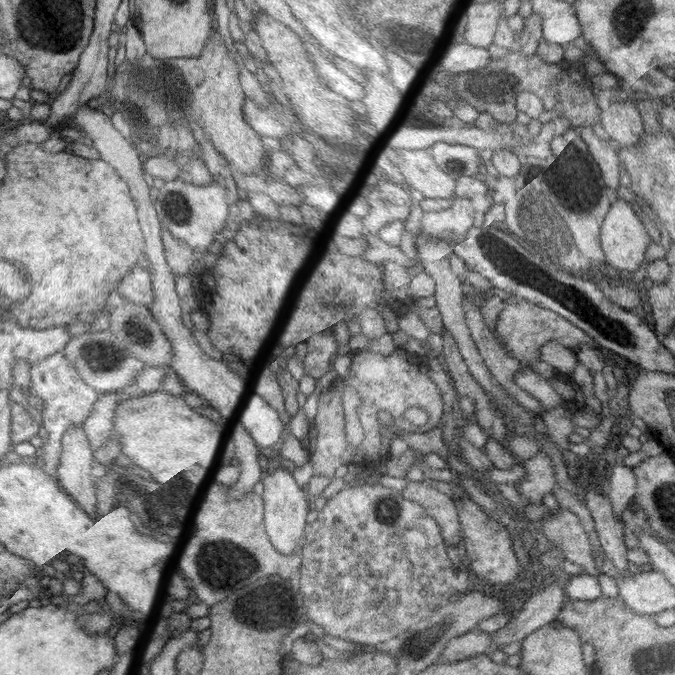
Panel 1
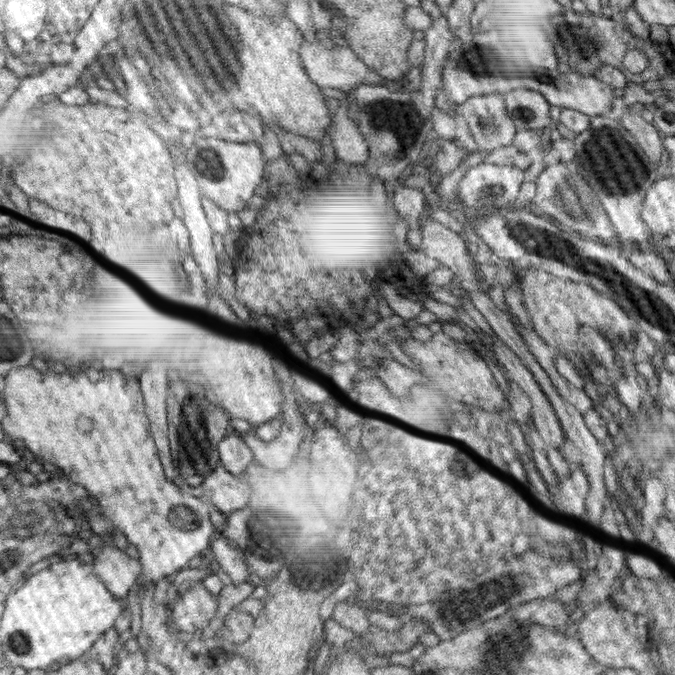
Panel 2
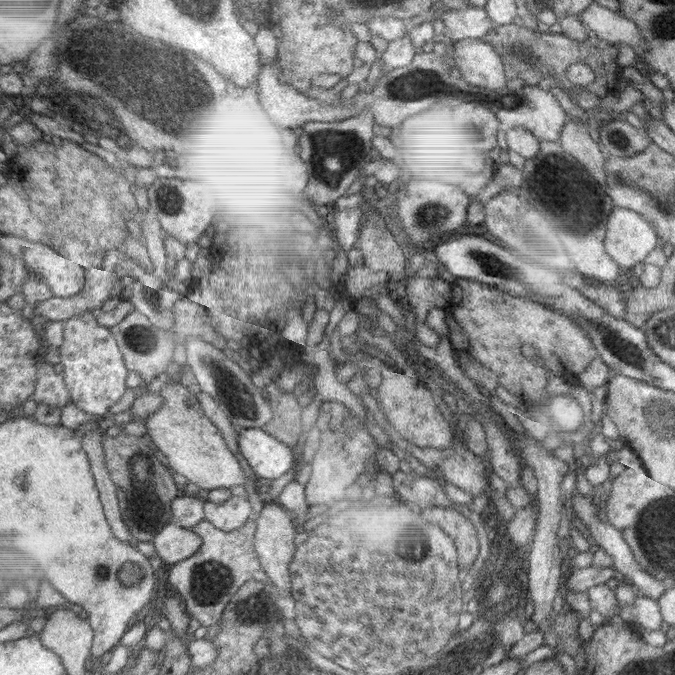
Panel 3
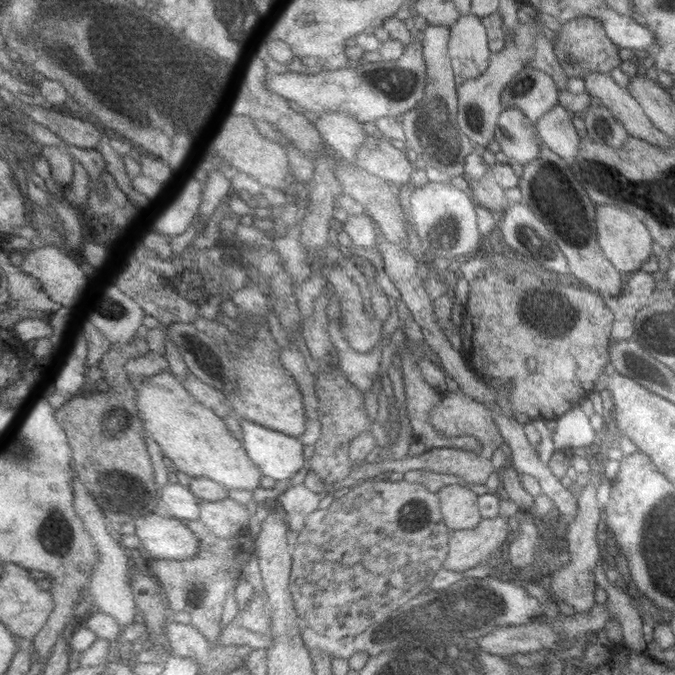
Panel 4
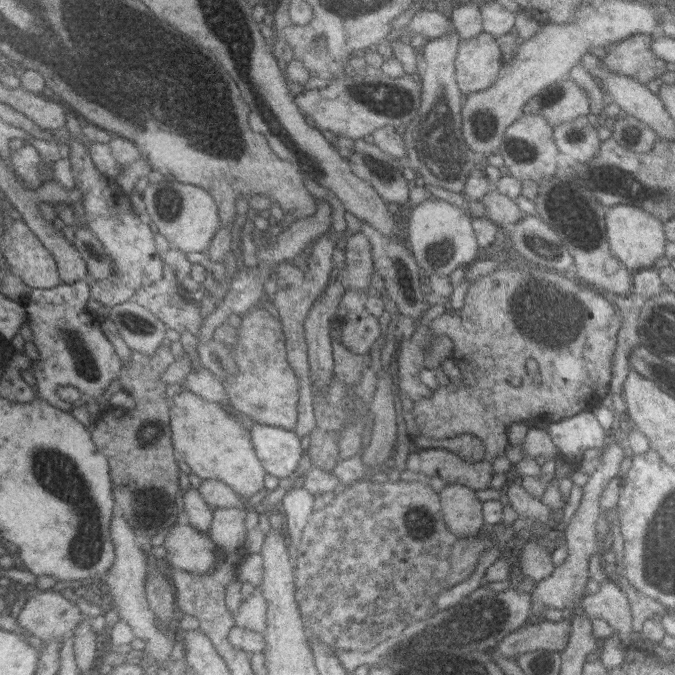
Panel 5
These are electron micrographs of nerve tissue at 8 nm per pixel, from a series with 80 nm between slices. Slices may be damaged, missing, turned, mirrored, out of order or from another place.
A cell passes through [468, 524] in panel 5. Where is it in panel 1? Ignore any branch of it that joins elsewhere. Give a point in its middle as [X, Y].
[439, 508]

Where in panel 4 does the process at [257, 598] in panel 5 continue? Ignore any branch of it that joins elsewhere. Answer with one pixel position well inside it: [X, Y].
[256, 616]

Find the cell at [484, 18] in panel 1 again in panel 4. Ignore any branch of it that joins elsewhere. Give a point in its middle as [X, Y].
[483, 1]

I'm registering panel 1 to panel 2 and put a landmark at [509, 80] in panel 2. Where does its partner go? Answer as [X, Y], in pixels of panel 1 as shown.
[432, 134]

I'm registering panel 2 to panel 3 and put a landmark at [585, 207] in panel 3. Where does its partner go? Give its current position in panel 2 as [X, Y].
[629, 177]

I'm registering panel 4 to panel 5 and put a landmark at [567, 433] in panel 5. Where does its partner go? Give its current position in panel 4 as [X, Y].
[561, 432]

